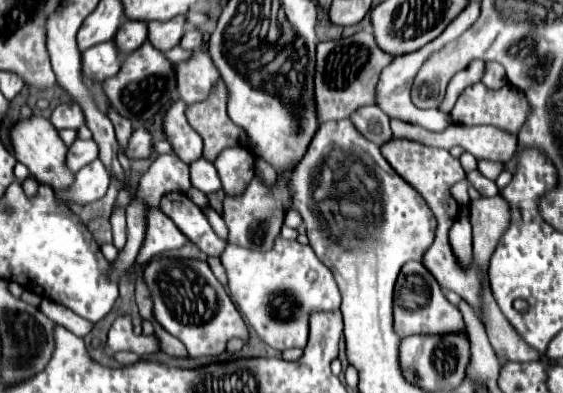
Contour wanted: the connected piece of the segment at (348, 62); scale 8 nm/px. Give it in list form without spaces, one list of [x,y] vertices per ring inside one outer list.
[[[359,31],[339,41],[319,43],[315,73],[315,101],[319,123],[325,123],[329,119],[345,119],[357,107],[373,105],[377,101],[377,79],[391,61],[393,55],[381,51],[373,39],[373,33],[369,31]]]

